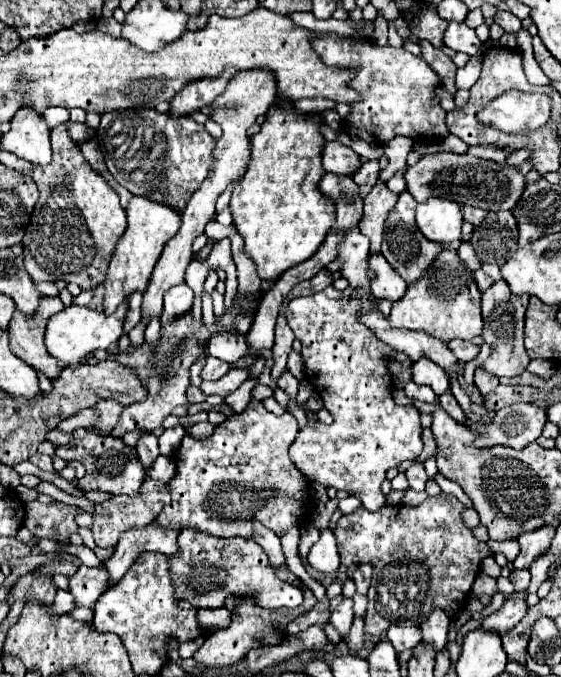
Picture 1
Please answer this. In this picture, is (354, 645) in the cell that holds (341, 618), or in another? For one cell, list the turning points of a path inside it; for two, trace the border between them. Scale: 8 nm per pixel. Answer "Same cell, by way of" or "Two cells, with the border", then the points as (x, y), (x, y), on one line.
Two cells, with the border (344, 638), (347, 636), (347, 633), (351, 628), (354, 616)

